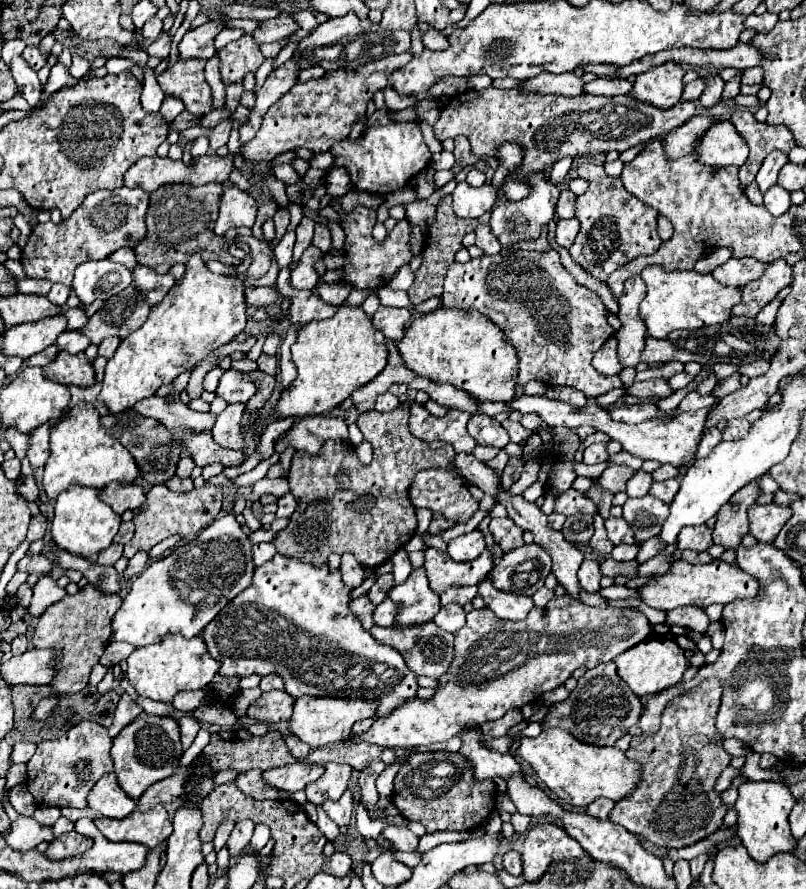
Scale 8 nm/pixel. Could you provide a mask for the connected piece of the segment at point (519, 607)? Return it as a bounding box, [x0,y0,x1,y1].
[478,576,534,620]

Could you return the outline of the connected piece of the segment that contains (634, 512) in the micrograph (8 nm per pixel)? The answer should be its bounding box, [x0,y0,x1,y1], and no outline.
[622,494,670,542]

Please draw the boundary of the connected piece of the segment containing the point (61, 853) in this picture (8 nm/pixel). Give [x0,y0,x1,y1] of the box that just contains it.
[44,832,94,860]

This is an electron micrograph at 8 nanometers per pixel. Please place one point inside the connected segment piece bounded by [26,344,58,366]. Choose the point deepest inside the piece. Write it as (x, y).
(47, 355)

